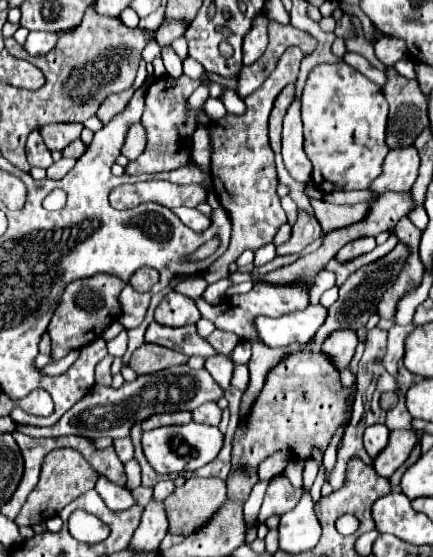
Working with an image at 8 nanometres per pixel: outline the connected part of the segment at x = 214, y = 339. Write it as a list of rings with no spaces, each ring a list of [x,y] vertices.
[[[215,329],[207,341],[211,341],[211,347],[215,347],[217,353],[223,353],[223,355],[231,355],[233,347],[239,343],[239,337],[233,335],[233,333],[227,333],[227,331],[219,331]]]

